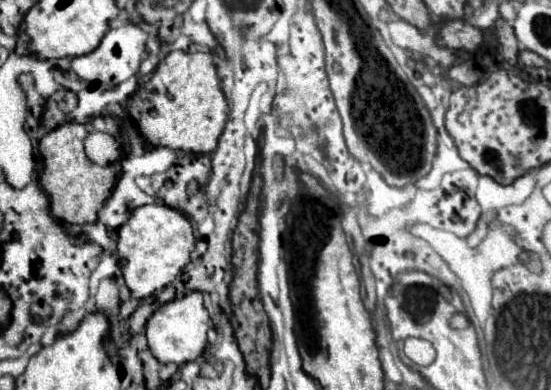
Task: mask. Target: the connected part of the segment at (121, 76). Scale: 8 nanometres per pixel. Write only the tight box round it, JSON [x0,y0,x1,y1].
[72,25,148,85]

